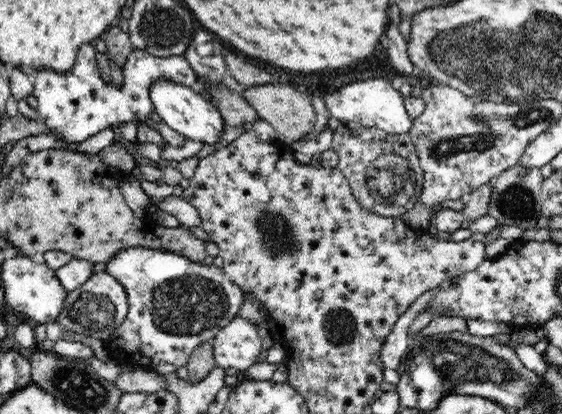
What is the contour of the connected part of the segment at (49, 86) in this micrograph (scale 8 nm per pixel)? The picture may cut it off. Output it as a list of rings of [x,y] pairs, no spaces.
[[[94,44],[80,45],[74,68],[66,74],[59,74],[54,70],[36,70],[34,72],[33,95],[38,101],[38,114],[44,124],[67,142],[84,142],[90,136],[102,130],[120,127],[123,123],[136,122],[143,124],[150,119],[150,112],[154,111],[151,87],[161,79],[176,84],[188,86],[194,92],[212,102],[209,88],[203,80],[195,74],[191,64],[184,56],[156,57],[145,51],[135,49],[123,68],[124,85],[118,88],[112,83],[104,82],[101,78],[98,63],[95,58]]]

